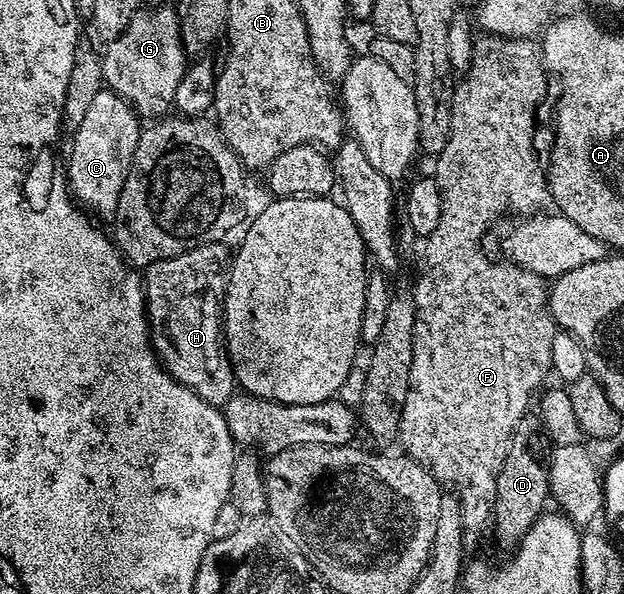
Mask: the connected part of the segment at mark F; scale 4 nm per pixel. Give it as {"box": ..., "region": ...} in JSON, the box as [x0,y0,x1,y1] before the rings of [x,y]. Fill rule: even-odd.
{"box":[399,35,559,551],"region":[[[496,35],[478,36],[473,43],[472,64],[464,70],[462,81],[456,82],[453,91],[453,114],[451,115],[451,131],[447,135],[447,147],[435,159],[435,176],[437,186],[443,199],[443,211],[439,215],[439,227],[431,231],[429,237],[424,238],[425,245],[425,270],[417,281],[417,290],[411,293],[411,300],[417,306],[417,318],[413,328],[413,346],[411,347],[411,379],[405,406],[401,412],[401,427],[399,430],[400,444],[405,444],[404,452],[413,460],[418,461],[424,469],[432,475],[442,486],[450,485],[452,492],[461,502],[461,514],[463,515],[463,527],[465,528],[465,548],[473,551],[477,545],[477,533],[481,528],[490,524],[493,515],[493,504],[495,503],[495,487],[499,471],[503,471],[503,459],[507,459],[507,451],[511,451],[511,439],[515,435],[515,427],[527,416],[525,409],[533,392],[545,381],[545,376],[550,376],[553,364],[551,363],[551,343],[555,343],[555,335],[559,331],[557,324],[547,308],[549,303],[549,289],[546,282],[536,273],[518,271],[516,268],[505,265],[488,265],[481,258],[477,248],[485,237],[492,221],[500,219],[504,213],[519,213],[515,215],[533,215],[544,210],[550,204],[549,182],[543,161],[537,158],[533,150],[533,124],[537,121],[537,108],[545,97],[545,77],[547,70],[541,59],[538,46],[529,39],[510,39]]]}

